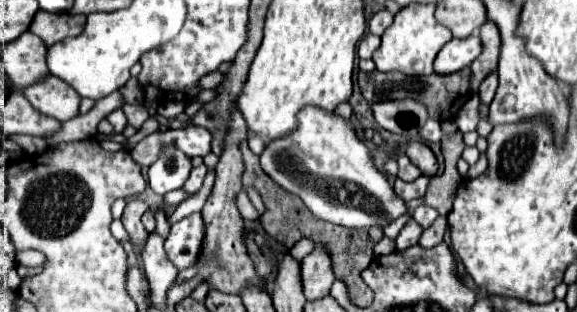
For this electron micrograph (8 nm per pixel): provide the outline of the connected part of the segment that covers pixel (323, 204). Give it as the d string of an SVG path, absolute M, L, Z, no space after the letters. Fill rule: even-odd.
M315 106L303 108L299 112L299 128L291 136L285 136L285 138L279 138L267 144L267 148L261 154L261 168L281 188L299 196L305 202L305 206L313 212L313 216L317 216L319 220L331 222L331 224L339 224L345 228L363 228L363 226L373 226L373 224L385 226L387 222L407 212L405 202L393 192L393 188L387 182L387 176L375 168L369 156L367 144L359 138L353 124L331 112L315 108ZM369 200L375 202L375 207L369 206L365 210Z

